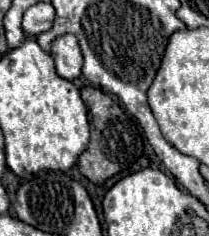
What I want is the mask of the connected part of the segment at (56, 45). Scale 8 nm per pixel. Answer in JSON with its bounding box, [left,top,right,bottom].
[51,34,83,80]

